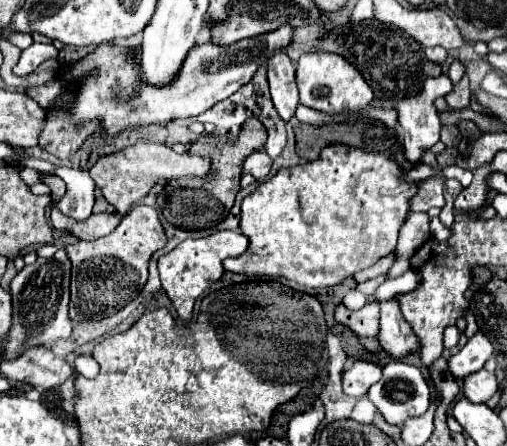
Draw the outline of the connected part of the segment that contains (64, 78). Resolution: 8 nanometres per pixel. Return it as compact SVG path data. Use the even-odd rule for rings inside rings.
M281 27L269 35L241 39L241 43L231 43L229 47L217 47L215 43L193 45L181 65L181 71L177 73L177 79L165 87L153 87L141 79L139 53L131 53L131 47L103 43L81 61L73 65L59 65L53 81L39 87L27 87L23 93L33 97L47 113L61 107L67 109L75 123L99 119L99 135L103 139L111 139L123 131L167 123L181 117L195 117L211 109L215 103L233 95L241 85L249 83L265 57L285 49L291 43L291 37L293 29ZM69 89L73 89L71 103L65 101Z

